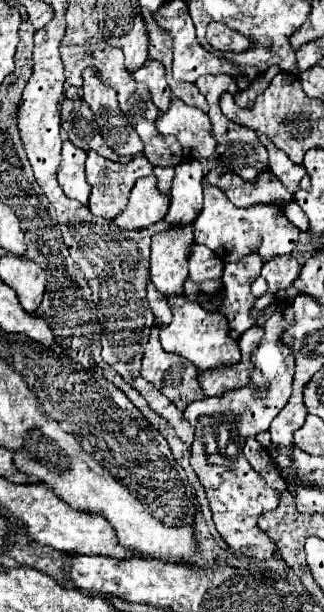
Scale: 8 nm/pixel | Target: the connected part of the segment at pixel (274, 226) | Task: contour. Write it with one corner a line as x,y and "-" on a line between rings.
209,186
203,191
203,208
194,221
194,238
196,244
208,246
222,262
240,262
246,254
258,252
264,260
274,258
278,254
292,254
298,244
300,230
284,216
284,210
276,204
252,204
248,208
236,208
225,194
214,186

